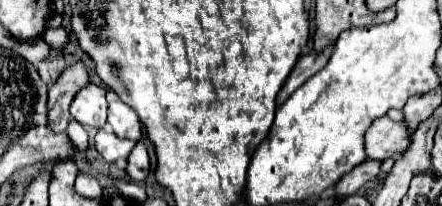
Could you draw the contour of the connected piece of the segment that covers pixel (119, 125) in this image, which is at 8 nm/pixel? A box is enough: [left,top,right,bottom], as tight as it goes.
[108,100,142,142]

